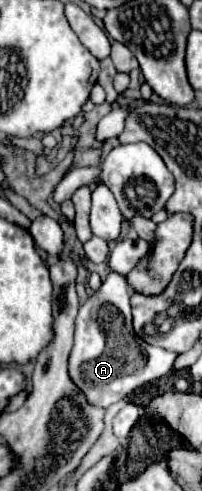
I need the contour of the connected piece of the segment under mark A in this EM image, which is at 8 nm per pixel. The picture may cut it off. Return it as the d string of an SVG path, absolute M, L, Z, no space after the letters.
M108 274L102 286L80 306L74 332L74 348L68 358L70 380L82 390L88 404L96 408L110 408L136 388L166 376L172 370L176 352L148 346L132 328L130 290L120 274Z

